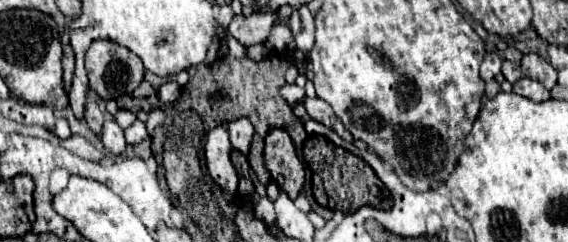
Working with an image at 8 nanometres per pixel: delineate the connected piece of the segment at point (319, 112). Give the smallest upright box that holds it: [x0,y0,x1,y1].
[304,97,354,143]

